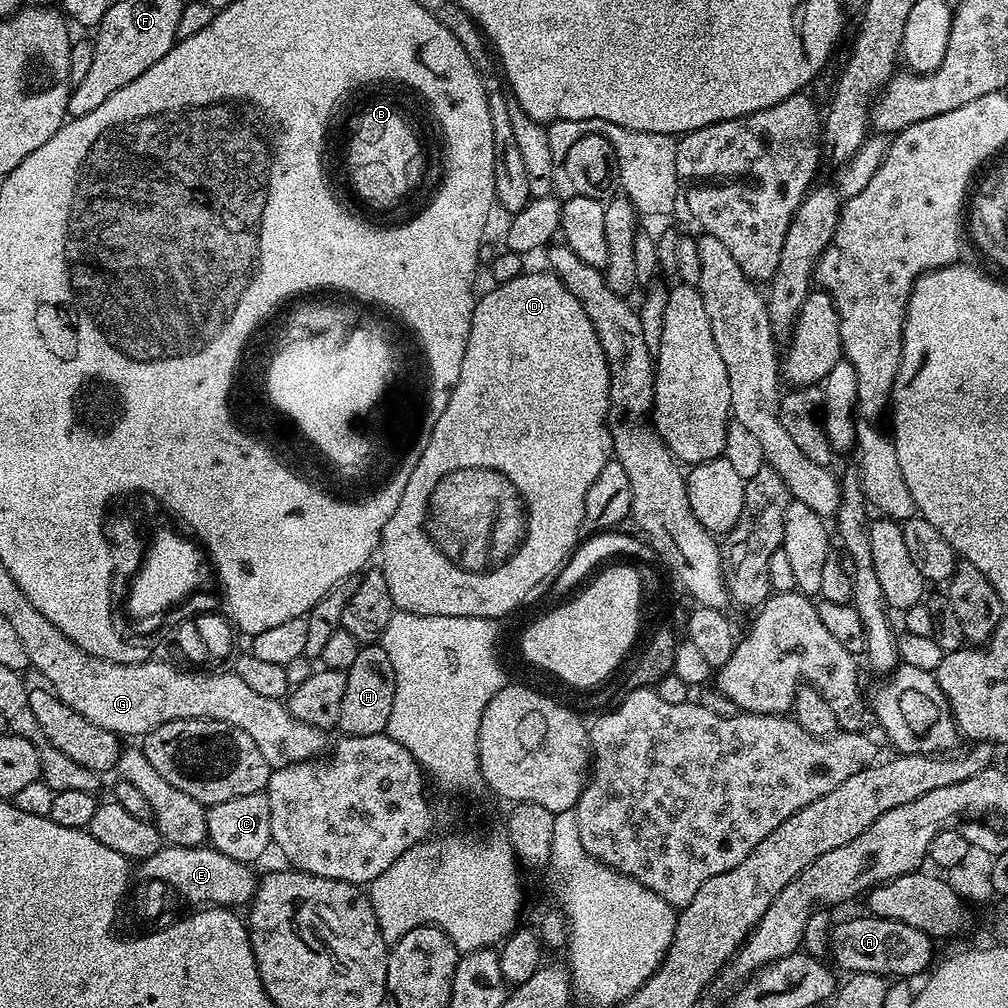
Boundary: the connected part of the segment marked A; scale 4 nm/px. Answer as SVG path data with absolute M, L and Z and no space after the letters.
M871 914L863 915L852 916L841 924L839 921L833 927L830 956L836 959L837 969L845 968L845 973L848 974L861 972L889 978L912 978L908 976L923 977L933 967L933 937L914 926L906 926L906 922L894 922Z

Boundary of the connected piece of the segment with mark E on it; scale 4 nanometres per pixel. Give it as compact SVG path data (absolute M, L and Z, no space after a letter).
M165 843L158 850L158 854L150 854L150 858L139 861L140 876L145 880L157 880L162 882L173 893L176 892L184 900L196 904L192 906L215 906L218 908L235 909L236 904L247 905L256 892L258 883L257 873L252 873L253 869L246 864L240 864L234 858L226 858L216 848L211 846L201 846L191 848L190 846L178 846L177 844Z

